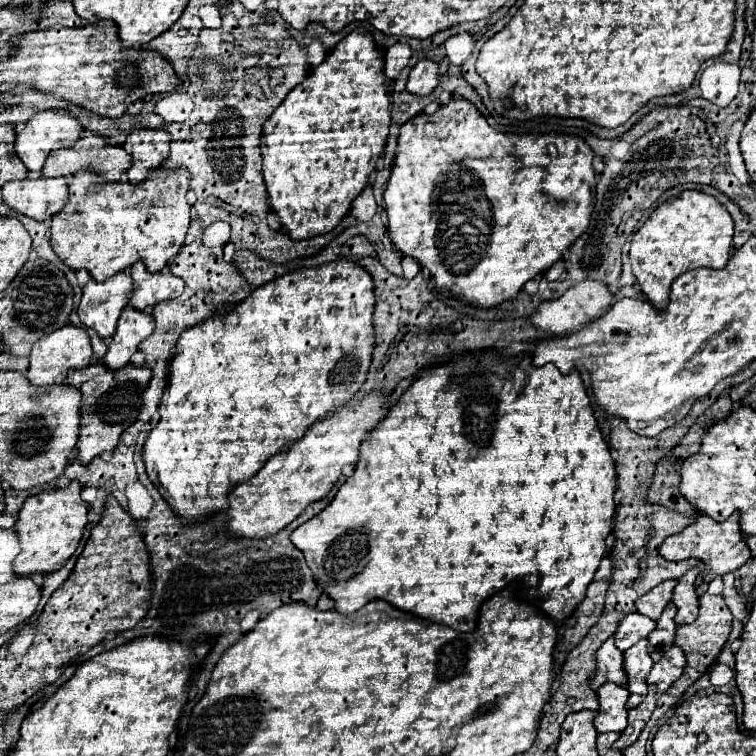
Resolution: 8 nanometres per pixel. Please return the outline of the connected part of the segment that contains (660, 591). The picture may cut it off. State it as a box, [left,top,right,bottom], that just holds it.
[636,581,678,621]

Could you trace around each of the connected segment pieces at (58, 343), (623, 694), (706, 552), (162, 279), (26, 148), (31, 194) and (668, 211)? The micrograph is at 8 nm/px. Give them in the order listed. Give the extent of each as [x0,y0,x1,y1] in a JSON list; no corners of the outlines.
[[26,323,92,385],[594,683,628,733],[660,513,750,581],[130,261,184,309],[14,109,82,173],[2,177,66,221],[630,191,734,309]]

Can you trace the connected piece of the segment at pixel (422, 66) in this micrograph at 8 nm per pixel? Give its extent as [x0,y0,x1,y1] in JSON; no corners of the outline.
[406,59,438,97]

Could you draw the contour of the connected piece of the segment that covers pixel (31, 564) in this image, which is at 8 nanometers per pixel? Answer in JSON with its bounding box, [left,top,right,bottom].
[14,481,88,577]

